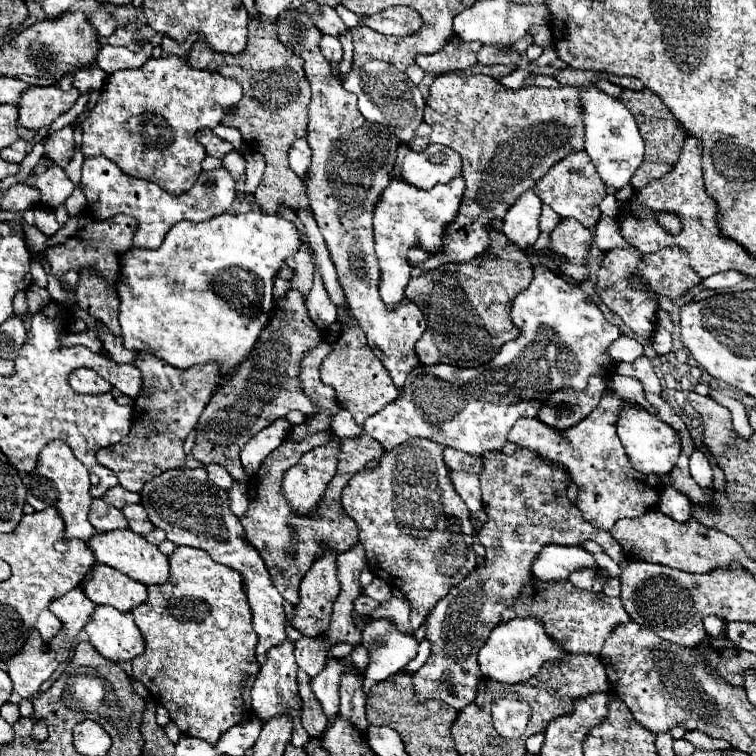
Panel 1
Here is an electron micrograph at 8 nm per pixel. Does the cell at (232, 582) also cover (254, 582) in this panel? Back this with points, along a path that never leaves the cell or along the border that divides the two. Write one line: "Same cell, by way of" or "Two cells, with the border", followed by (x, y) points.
Two cells, with the border (207, 552), (217, 564), (233, 568), (243, 577), (244, 589), (248, 596), (249, 606), (251, 606), (253, 622)

